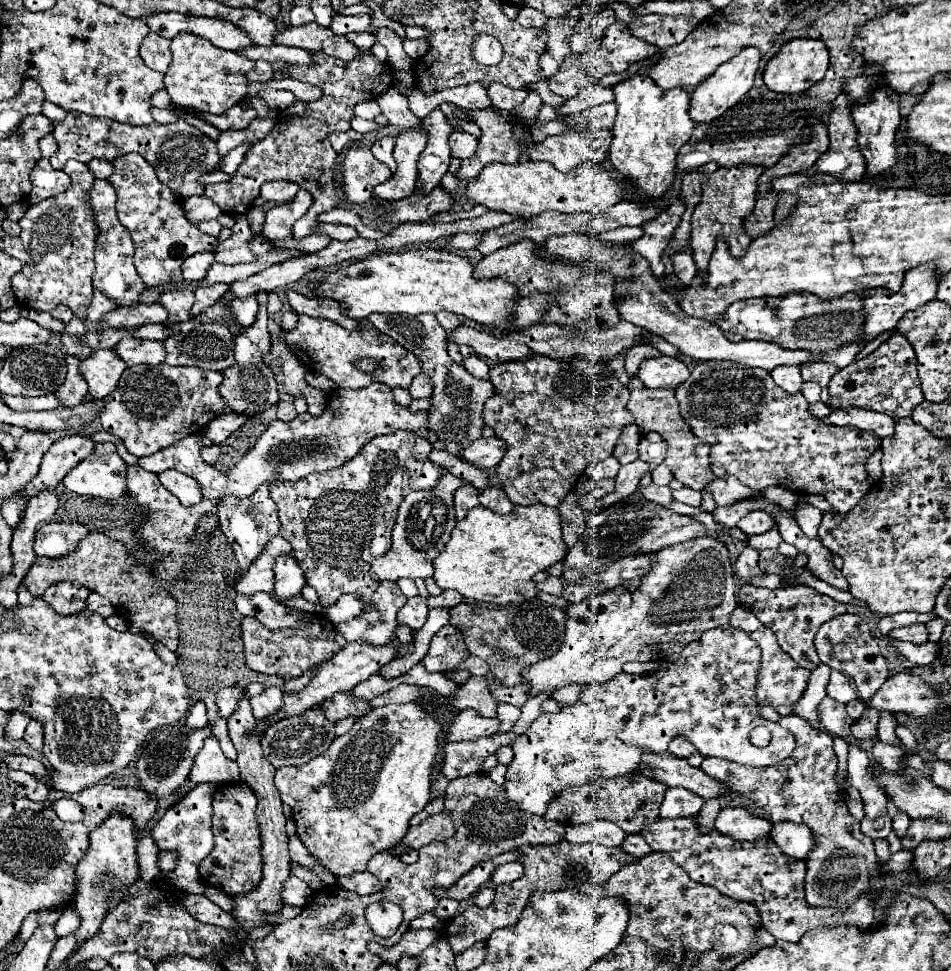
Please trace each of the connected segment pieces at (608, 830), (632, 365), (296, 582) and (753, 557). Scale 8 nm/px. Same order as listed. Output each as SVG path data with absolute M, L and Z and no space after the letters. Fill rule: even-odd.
M592 821L584 825L566 827L568 843L596 843L596 845L606 845L606 847L618 847L622 845L624 835L626 833L612 821Z
M648 343L634 345L634 347L630 347L628 353L626 353L626 371L628 371L630 375L634 375L636 369L638 369L638 365L640 365L640 361L650 359L650 357L660 357L660 355L662 355L662 353L660 353L656 347L648 345Z
M278 557L274 565L276 583L274 583L274 595L280 601L288 601L292 597L298 597L302 587L306 585L302 569L298 567L296 559L292 557Z
M746 545L744 551L740 553L740 557L736 561L736 573L742 581L748 581L754 575L762 575L762 571L756 569L758 567L758 555L760 555L760 551L750 547L750 545Z

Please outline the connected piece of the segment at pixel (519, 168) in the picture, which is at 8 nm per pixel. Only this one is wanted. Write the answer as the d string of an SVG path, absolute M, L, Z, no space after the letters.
M528 159L518 165L508 165L508 163L486 165L482 173L468 183L466 195L474 203L486 205L488 209L506 211L530 219L544 211L560 211L560 213L606 211L608 207L612 207L622 199L624 189L616 179L610 177L610 173L602 165L592 161L582 163L570 173L562 173L550 163Z

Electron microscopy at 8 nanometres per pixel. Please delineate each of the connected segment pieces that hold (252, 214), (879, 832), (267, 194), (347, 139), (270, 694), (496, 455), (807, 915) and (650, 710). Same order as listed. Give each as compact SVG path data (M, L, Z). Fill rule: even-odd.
M254 207L246 213L248 221L250 221L250 227L252 227L252 233L254 235L260 235L260 229L262 229L262 223L264 223L264 211L260 207Z
M888 813L880 815L878 819L870 819L864 815L864 819L860 823L862 823L862 833L866 833L872 839L886 839L892 829L892 819Z
M270 181L270 183L264 183L264 185L262 185L260 195L262 195L264 201L268 201L268 203L282 205L282 203L292 201L298 191L300 191L300 187L298 187L296 183L290 183L290 181Z
M348 129L348 131L344 131L344 133L332 133L332 135L328 135L328 139L330 139L330 143L334 143L334 149L340 153L340 151L344 151L348 145L360 141L362 135L356 133L354 129Z
M266 687L258 697L250 699L250 705L252 705L254 717L258 721L264 721L276 715L276 711L280 711L280 705L284 705L284 695L276 687Z
M480 437L470 447L466 447L460 453L460 457L472 465L478 465L480 469L490 469L500 463L500 459L504 457L504 451L506 451L506 447L504 447L502 439Z
M658 817L652 827L644 827L640 833L644 841L654 849L672 855L690 879L716 887L722 895L738 901L750 901L760 911L762 927L782 941L798 941L806 931L814 927L838 927L856 925L868 929L874 923L874 891L866 891L844 911L834 907L808 907L804 903L804 875L806 863L802 859L792 859L780 851L770 835L754 841L738 841L716 829L702 833L696 827L696 819L662 819Z
M728 625L706 631L698 641L684 647L682 653L662 661L660 669L654 673L620 673L608 683L586 687L574 705L564 707L560 713L542 713L532 727L516 739L512 745L514 761L508 765L504 785L508 799L518 801L528 813L544 815L548 803L552 803L552 799L556 799L556 795L560 795L564 789L580 787L596 777L616 779L620 775L630 775L638 771L642 753L664 753L676 735L684 735L688 741L692 741L692 745L704 757L720 757L750 767L768 767L784 761L788 755L792 755L796 743L790 731L758 715L758 703L754 695L758 665L760 647L744 631ZM762 725L772 731L772 741L766 747L756 747L750 743L750 733Z

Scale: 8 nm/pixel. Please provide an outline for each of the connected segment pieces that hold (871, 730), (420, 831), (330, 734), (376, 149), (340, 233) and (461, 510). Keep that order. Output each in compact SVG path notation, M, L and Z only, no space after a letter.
M866 709L864 715L852 723L852 737L872 739L876 735L876 725L878 725L878 711Z
M446 811L436 813L436 815L430 815L420 825L408 829L406 837L402 839L402 843L394 847L394 853L396 855L402 855L404 845L414 847L414 849L420 849L420 847L424 847L428 843L434 843L434 841L440 841L440 839L450 839L454 835L454 831L456 829L454 829L452 817Z
M312 707L304 711L304 715L286 717L268 725L268 729L262 735L262 751L274 767L300 765L300 763L308 763L316 755L322 755L330 747L332 739L334 739L334 725L326 721L320 707Z
M388 135L388 137L382 137L378 139L374 145L372 145L372 153L391 169L392 173L396 172L396 162L392 159L392 149L396 145L396 137L394 135Z
M322 223L322 225L316 227L316 231L326 233L332 239L338 239L338 241L348 241L348 239L352 239L352 237L358 235L356 229L354 227L348 227L348 225L326 225L326 223Z
M462 485L456 493L454 493L454 509L456 509L456 519L464 519L466 517L466 511L480 505L478 501L478 495L480 491L474 489L472 485Z

